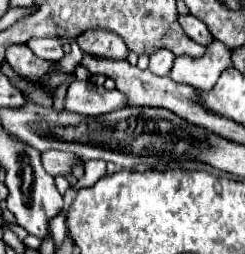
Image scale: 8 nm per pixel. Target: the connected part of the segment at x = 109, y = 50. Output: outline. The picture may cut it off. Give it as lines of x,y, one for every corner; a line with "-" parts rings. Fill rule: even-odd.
88,29
76,41
84,53
92,53
108,59
126,59
128,55
124,41
108,29

